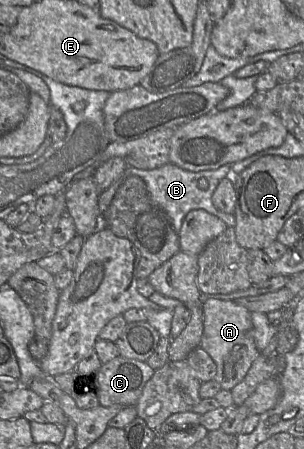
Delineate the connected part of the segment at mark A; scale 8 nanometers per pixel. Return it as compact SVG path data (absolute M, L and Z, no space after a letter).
M202 297L203 334L200 348L205 350L216 364L215 380L222 389L231 391L246 376L260 351L252 337L251 312L234 300Z

